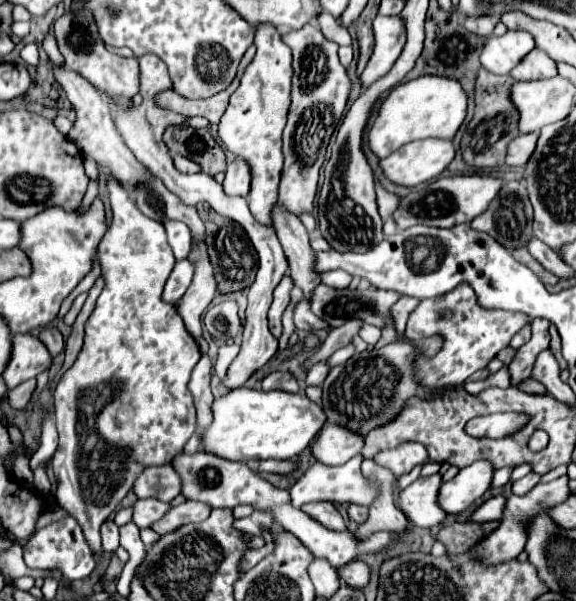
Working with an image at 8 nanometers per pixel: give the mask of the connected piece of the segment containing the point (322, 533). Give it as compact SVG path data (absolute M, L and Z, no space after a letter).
M179 453L173 459L173 467L177 469L177 473L183 479L183 495L187 499L195 499L195 501L203 501L211 507L227 507L233 509L235 505L251 505L255 511L269 511L273 515L273 521L277 525L281 525L283 529L291 531L295 537L301 539L301 543L315 555L315 557L325 557L329 559L329 563L335 567L363 555L363 553L377 553L383 547L387 547L395 535L399 535L397 531L377 531L367 539L359 539L355 537L351 531L331 531L325 525L319 525L319 521L315 521L313 517L307 517L307 513L303 513L301 509L295 509L289 501L289 493L285 489L279 489L275 485L271 485L269 481L261 479L257 473L253 473L245 463L235 463L235 461L225 461L221 457L209 455L209 453L193 453L193 455L183 455Z

